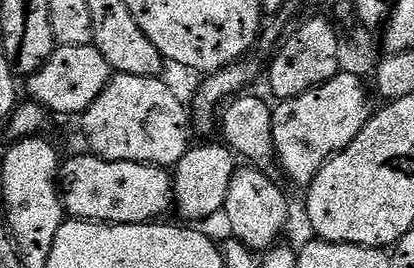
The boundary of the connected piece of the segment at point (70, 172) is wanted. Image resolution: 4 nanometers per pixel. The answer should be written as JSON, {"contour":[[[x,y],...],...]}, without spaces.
{"contour":[[[89,153],[74,155],[67,163],[65,160],[58,168],[56,182],[58,185],[58,196],[62,198],[63,212],[65,212],[70,219],[88,219],[92,223],[149,223],[151,221],[158,221],[165,216],[162,214],[164,214],[166,210],[171,210],[174,197],[172,175],[167,168],[151,167],[149,163],[137,163],[136,161],[108,161],[107,159],[102,159],[98,155],[91,155]]]}

